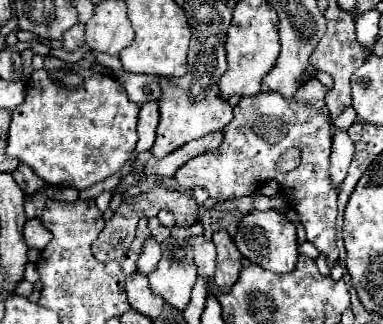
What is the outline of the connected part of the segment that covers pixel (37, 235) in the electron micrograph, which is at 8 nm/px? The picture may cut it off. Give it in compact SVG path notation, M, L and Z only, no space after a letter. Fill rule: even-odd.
M34 217L34 219L28 219L26 225L24 225L24 241L28 247L34 247L34 249L44 249L52 239L52 233L44 227L44 223Z

